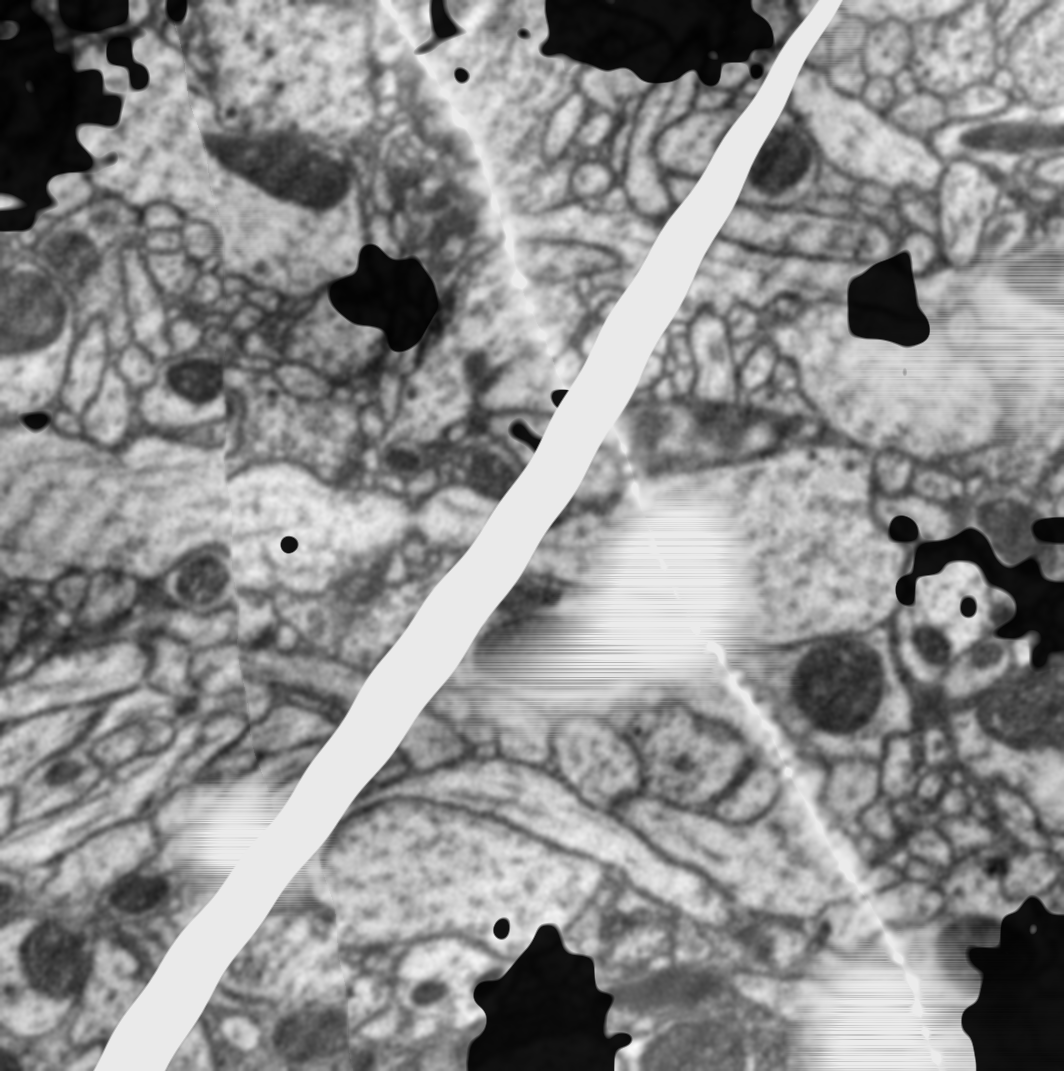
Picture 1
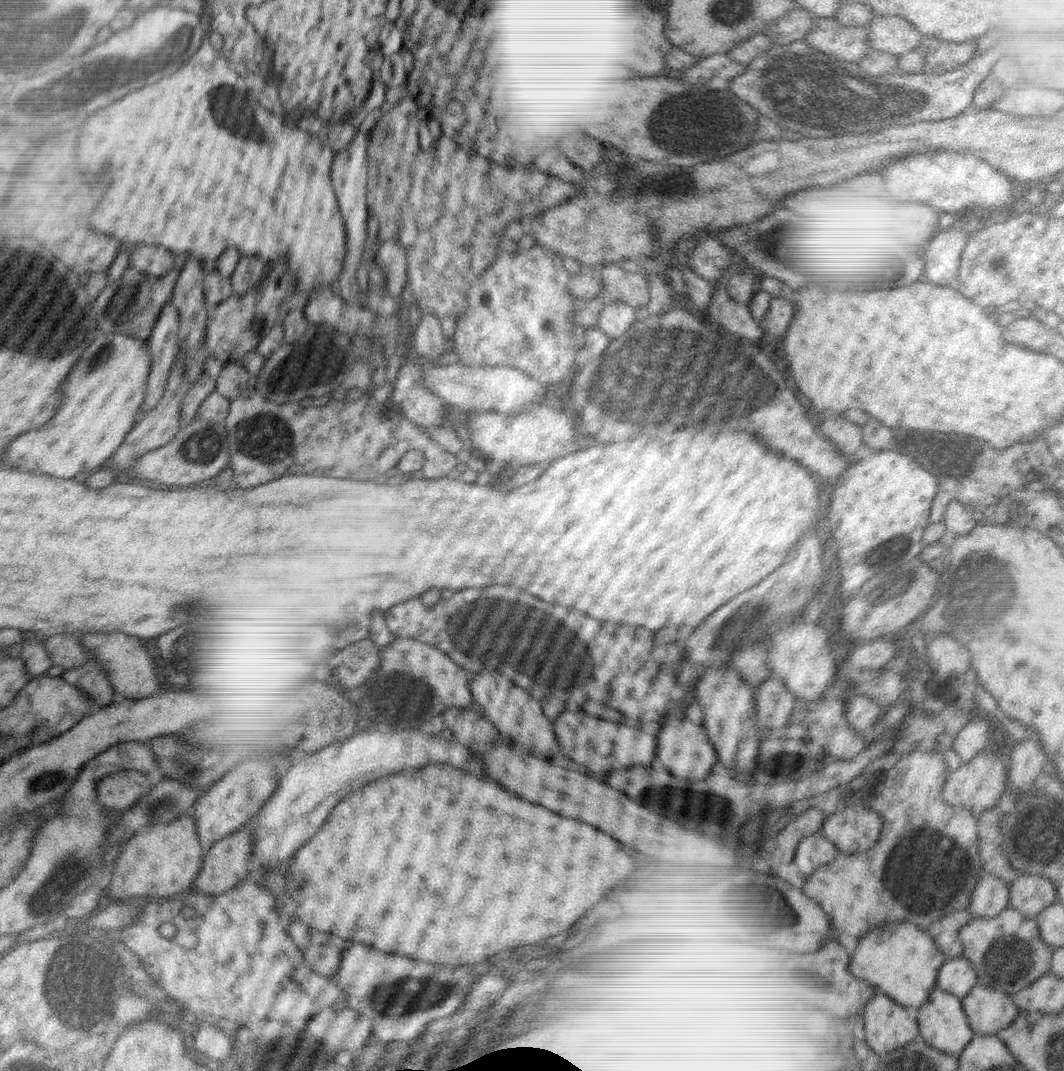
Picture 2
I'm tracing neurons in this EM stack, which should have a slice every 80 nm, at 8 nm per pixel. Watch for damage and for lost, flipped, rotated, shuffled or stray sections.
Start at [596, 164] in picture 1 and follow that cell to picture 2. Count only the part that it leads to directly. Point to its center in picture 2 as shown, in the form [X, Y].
[581, 151]

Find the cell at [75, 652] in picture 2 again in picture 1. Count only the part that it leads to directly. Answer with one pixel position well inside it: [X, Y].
[68, 592]

